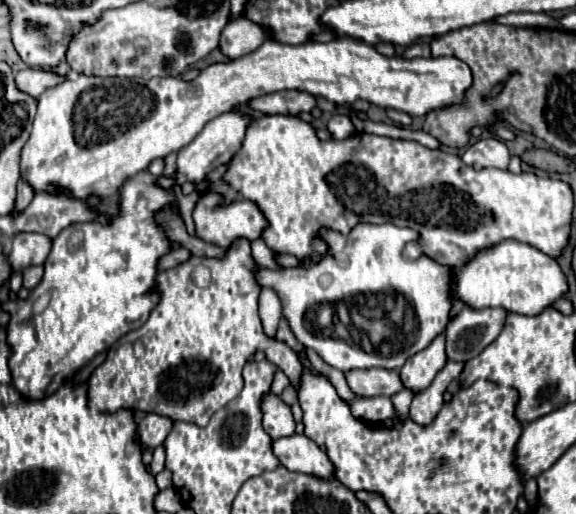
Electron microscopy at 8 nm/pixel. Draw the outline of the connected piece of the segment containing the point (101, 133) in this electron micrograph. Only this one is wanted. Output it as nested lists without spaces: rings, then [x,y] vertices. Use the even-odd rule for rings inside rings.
[[[266,39],[260,49],[226,63],[208,65],[196,79],[184,81],[180,77],[154,77],[154,79],[126,79],[126,77],[88,77],[70,75],[58,87],[46,89],[38,97],[38,111],[34,117],[34,127],[28,143],[22,149],[20,169],[22,179],[26,179],[34,191],[56,193],[58,187],[66,187],[74,199],[86,199],[90,193],[98,197],[118,195],[120,185],[144,171],[150,161],[166,157],[168,153],[180,151],[190,143],[202,127],[216,119],[218,115],[230,111],[236,105],[246,105],[248,101],[274,93],[274,91],[306,91],[316,97],[324,97],[338,105],[350,105],[356,99],[366,99],[382,109],[406,111],[412,117],[424,117],[430,111],[440,111],[442,107],[462,105],[466,91],[472,87],[472,69],[456,57],[414,57],[404,59],[400,55],[386,57],[374,47],[356,39],[334,39],[330,43],[308,41],[302,45],[286,45],[274,39]],[[86,93],[86,103],[82,109],[82,121],[74,119],[76,103]]]

